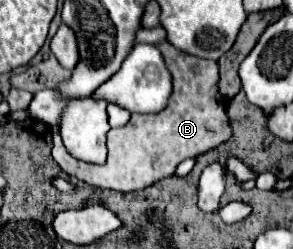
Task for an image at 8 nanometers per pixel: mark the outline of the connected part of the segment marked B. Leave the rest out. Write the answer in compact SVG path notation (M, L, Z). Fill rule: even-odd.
M162 42L158 48L172 74L173 88L168 106L156 114L132 114L126 126L112 128L108 132L108 158L104 164L88 164L72 158L66 152L62 138L54 138L52 158L68 176L78 178L92 188L128 194L172 176L178 162L196 158L198 154L212 150L214 142L220 146L232 136L224 98L218 94L218 64L176 50L168 42Z

